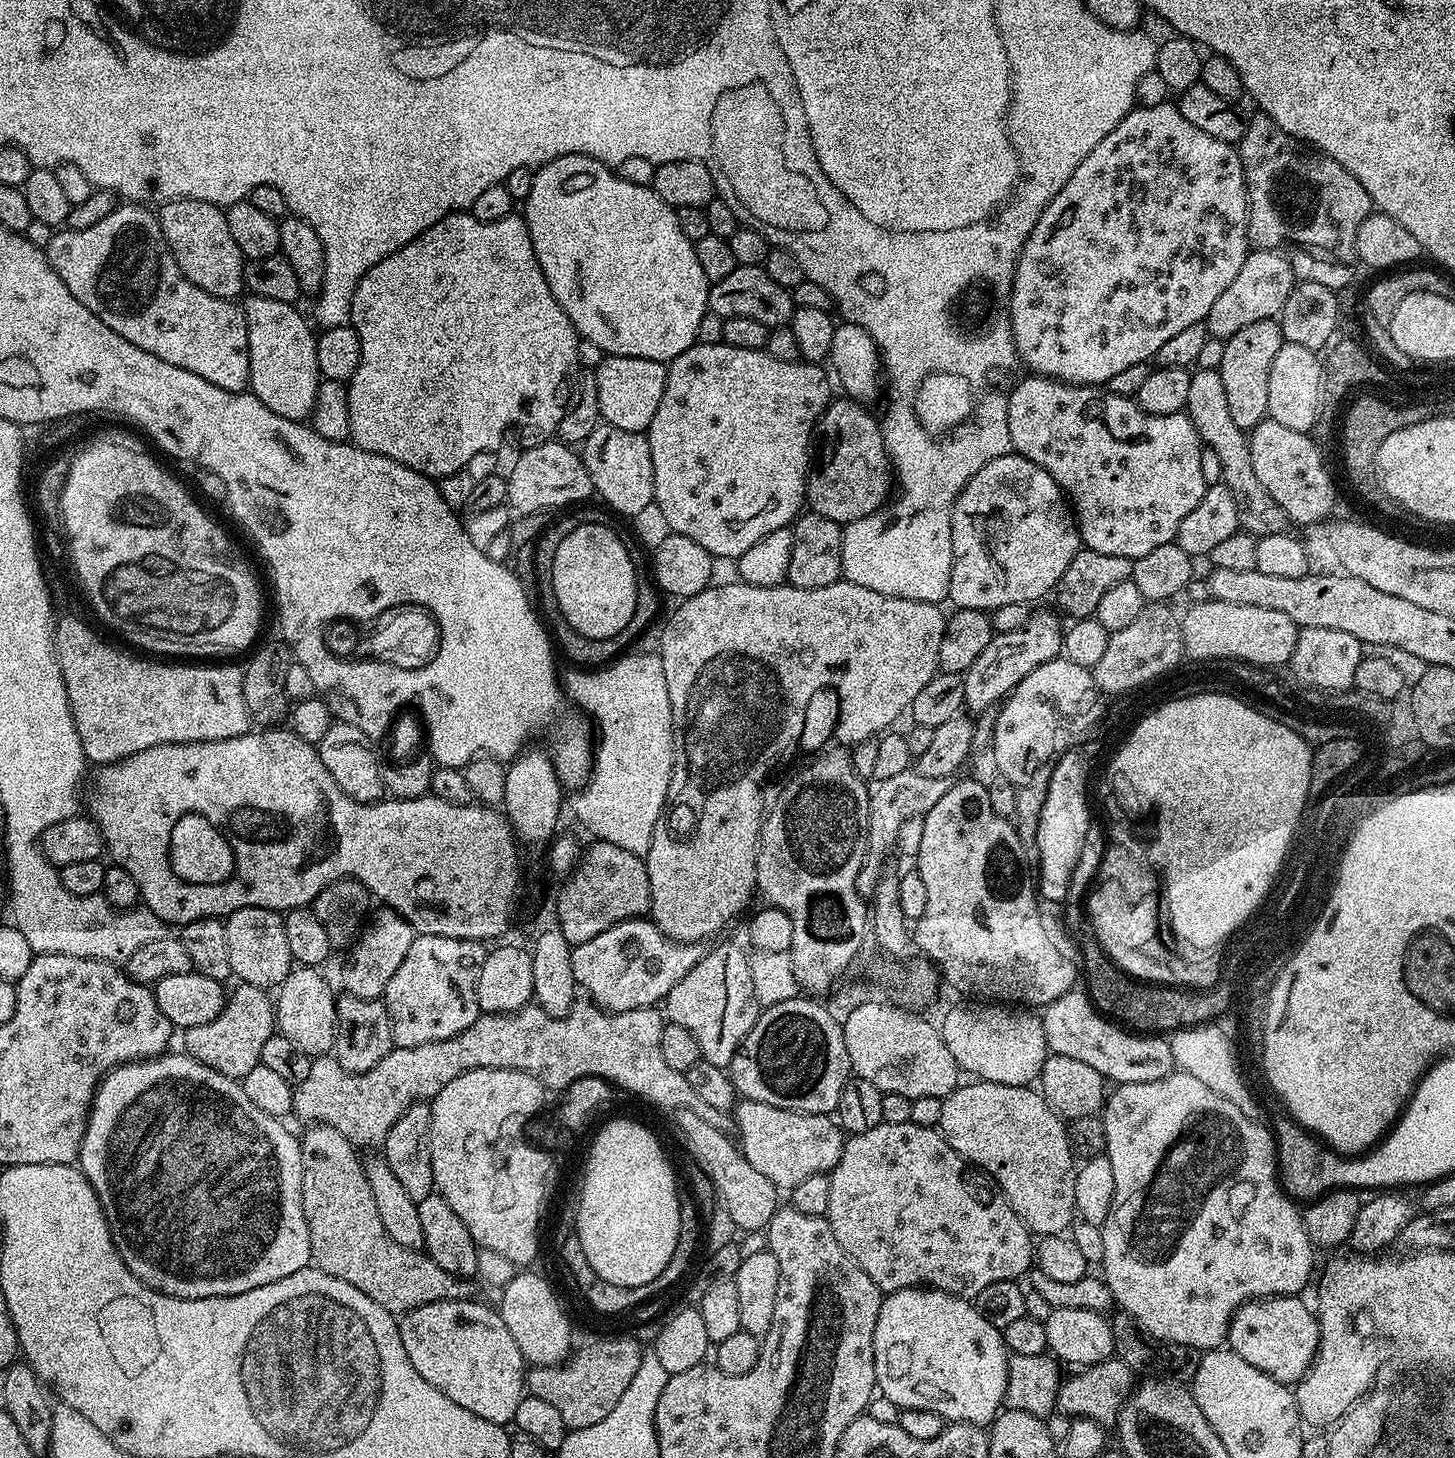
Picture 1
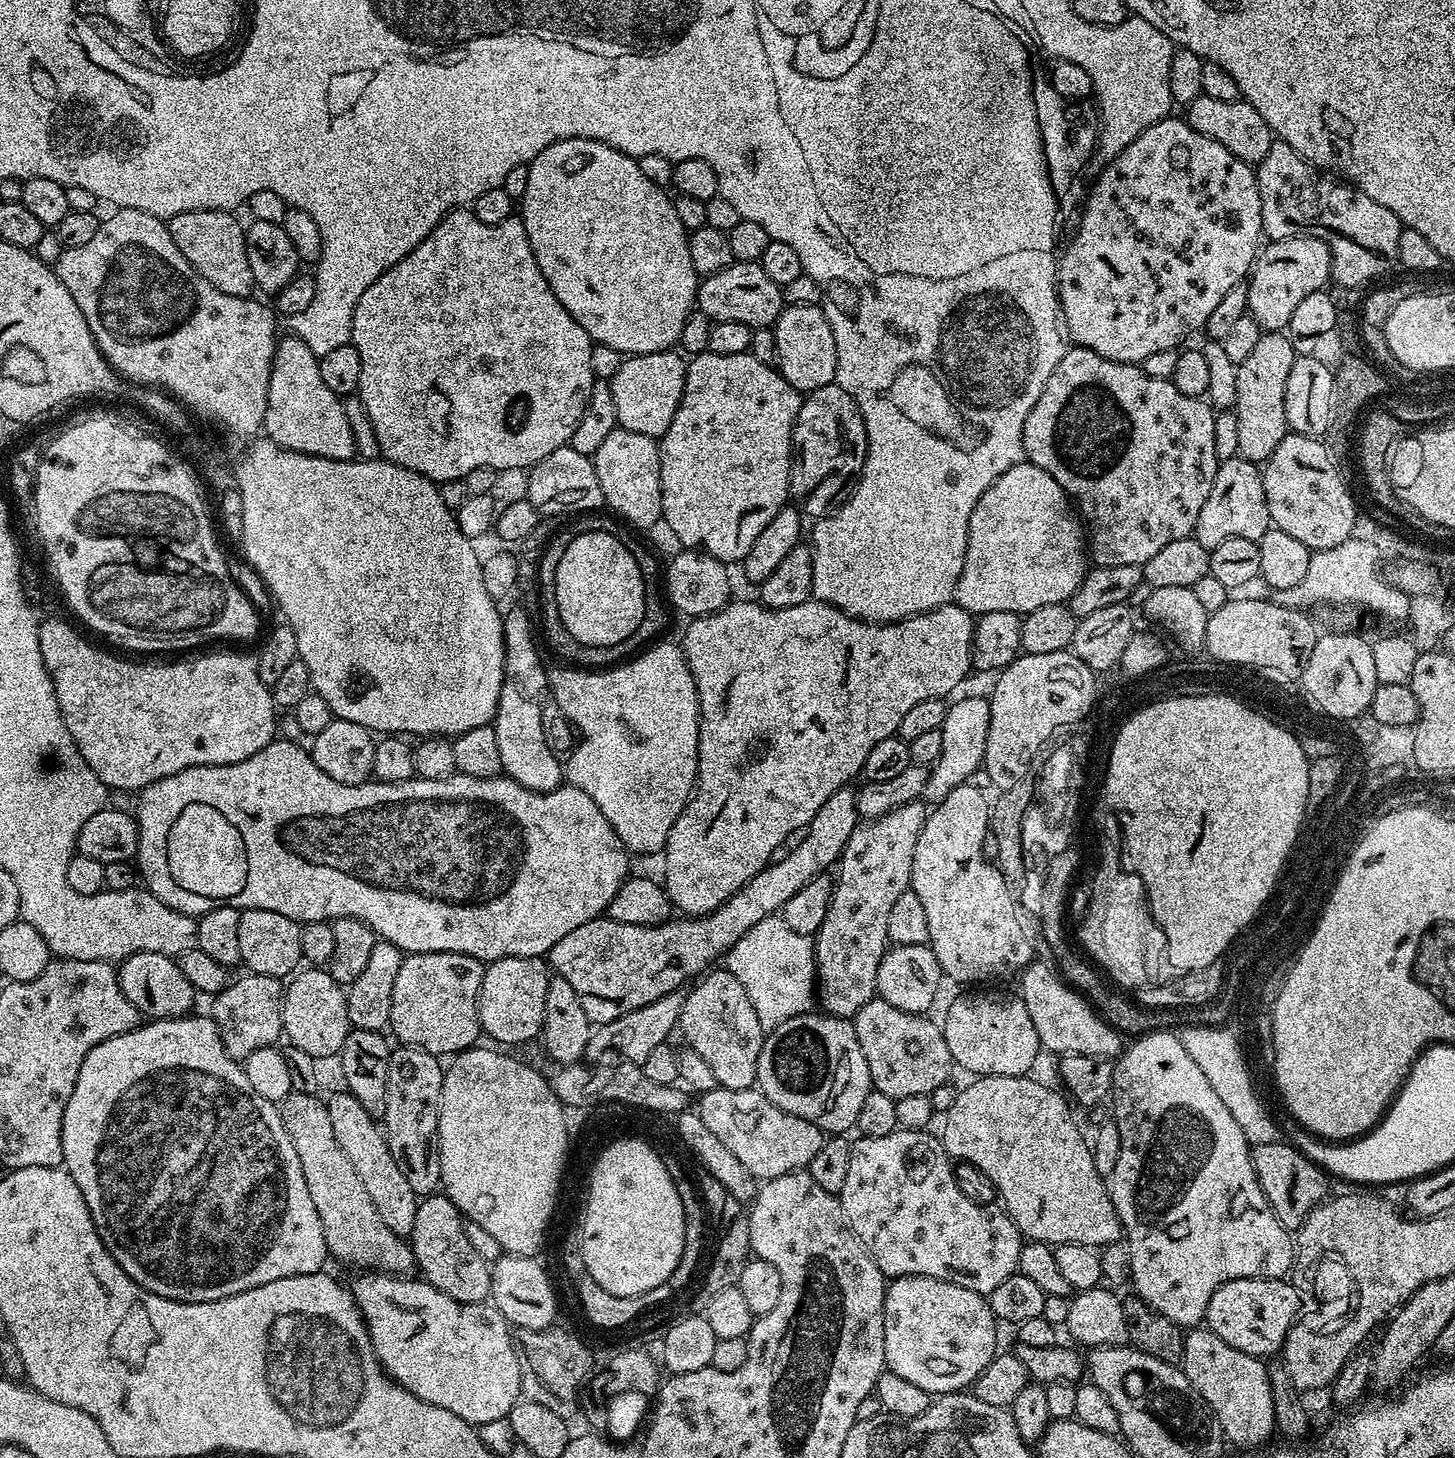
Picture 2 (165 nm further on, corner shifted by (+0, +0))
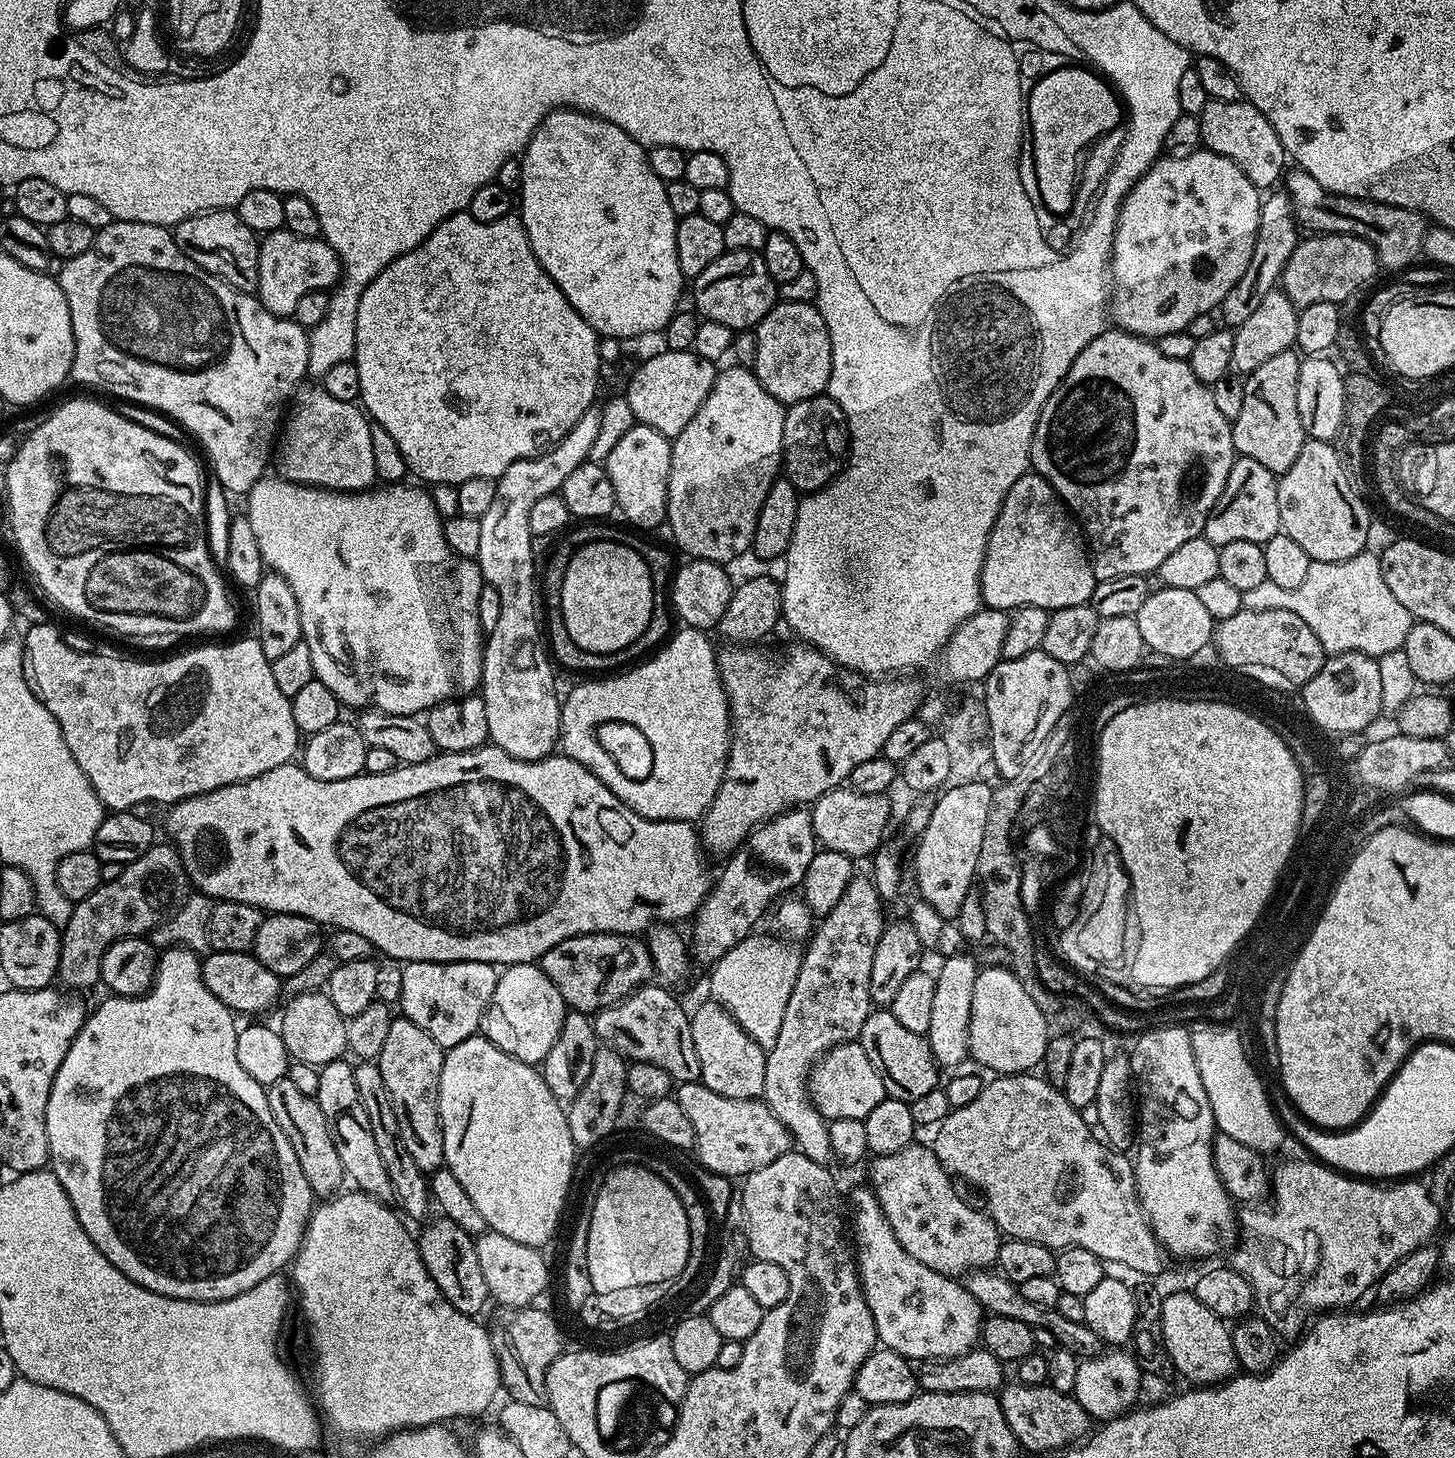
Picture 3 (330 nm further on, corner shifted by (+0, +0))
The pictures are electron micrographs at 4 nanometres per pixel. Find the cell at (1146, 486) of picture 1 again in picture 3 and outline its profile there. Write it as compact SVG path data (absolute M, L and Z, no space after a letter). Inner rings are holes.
M1105 330L1098 338L1088 343L1086 350L1082 350L1078 358L1074 358L1064 381L1044 403L1044 409L1034 430L1030 464L1035 475L1051 482L1052 489L1060 495L1060 499L1078 521L1090 553L1094 578L1099 582L1106 578L1118 578L1118 574L1148 576L1155 573L1162 566L1162 562L1166 562L1166 557L1178 550L1178 546L1183 546L1185 542L1190 542L1190 538L1201 535L1206 526L1206 518L1218 502L1226 486L1226 478L1230 478L1232 463L1236 459L1238 453L1234 446L1231 423L1218 411L1211 387L1194 378L1194 370L1190 370L1186 360L1166 358L1166 354L1158 350L1155 342L1136 336L1133 332Z

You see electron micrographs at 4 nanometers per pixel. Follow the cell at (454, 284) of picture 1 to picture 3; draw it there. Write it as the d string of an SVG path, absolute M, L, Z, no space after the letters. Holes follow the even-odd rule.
M455 212L446 218L414 250L394 258L374 282L364 287L358 302L358 330L356 331L356 355L358 382L360 383L359 403L363 411L375 423L380 424L394 438L395 445L405 459L407 471L420 480L429 480L429 485L455 484L459 486L470 478L499 478L510 465L531 456L538 456L549 446L571 430L596 401L596 387L600 384L600 345L596 331L591 328L570 306L566 294L546 274L538 262L528 241L524 225L515 215L498 218L498 222L478 222L467 212Z

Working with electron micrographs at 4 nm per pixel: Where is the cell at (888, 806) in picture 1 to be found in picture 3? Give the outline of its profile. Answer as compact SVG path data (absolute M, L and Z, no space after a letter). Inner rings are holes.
M854 876L841 901L819 921L807 941L778 1039L766 1052L766 1078L762 1081L765 1106L786 1128L803 1156L823 1165L832 1160L828 1121L808 1099L808 1073L834 1046L859 1041L862 1026L873 1011L870 969L886 923L882 907L875 883L869 877Z

